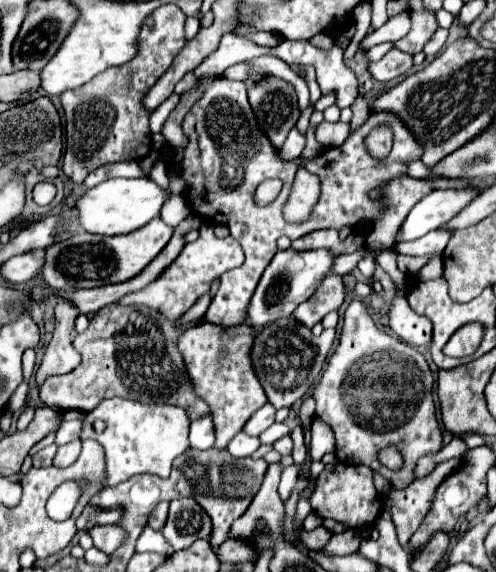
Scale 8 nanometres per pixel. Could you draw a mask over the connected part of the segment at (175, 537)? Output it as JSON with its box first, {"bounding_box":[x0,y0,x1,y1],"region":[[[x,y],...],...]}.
{"bounding_box":[161,498,211,550],"region":[[[179,498],[171,502],[171,510],[169,510],[169,518],[167,524],[163,526],[161,534],[165,536],[165,540],[175,548],[175,550],[185,550],[189,548],[195,540],[199,538],[209,538],[211,536],[211,518],[207,516],[207,512],[193,500],[193,498]]]}

